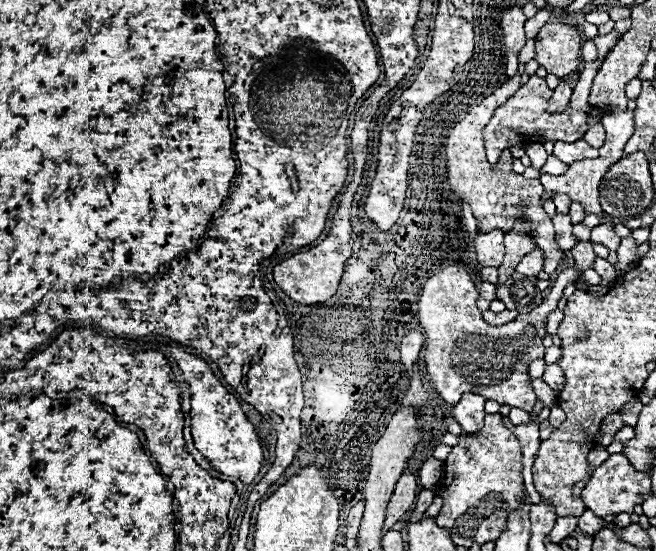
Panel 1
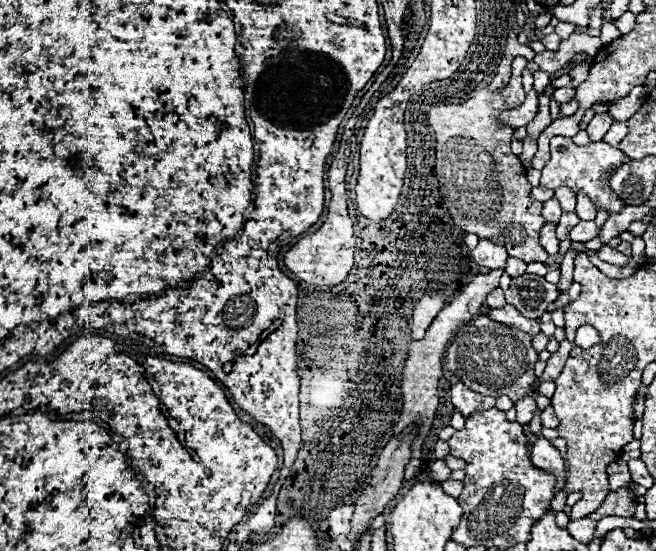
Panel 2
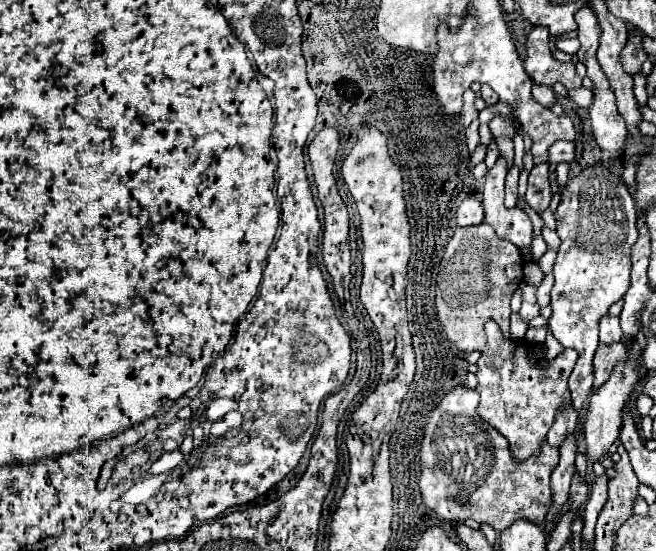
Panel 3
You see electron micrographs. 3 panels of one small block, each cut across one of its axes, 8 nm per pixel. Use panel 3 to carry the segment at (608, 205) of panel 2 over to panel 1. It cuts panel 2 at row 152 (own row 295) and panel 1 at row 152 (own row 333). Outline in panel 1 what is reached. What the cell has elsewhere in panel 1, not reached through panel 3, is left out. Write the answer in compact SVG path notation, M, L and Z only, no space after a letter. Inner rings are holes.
M578 140L578 142L556 142L552 156L564 164L572 164L572 162L586 160L586 158L598 158L598 150L592 148L590 144L582 142L582 140Z

